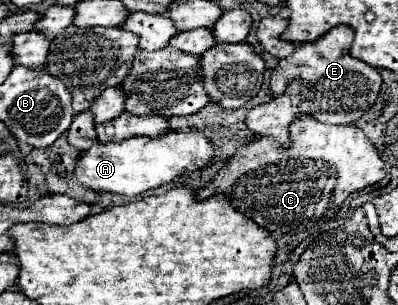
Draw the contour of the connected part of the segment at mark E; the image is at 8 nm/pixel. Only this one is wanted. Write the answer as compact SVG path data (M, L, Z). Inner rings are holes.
M336 25L322 37L310 43L302 43L296 51L280 59L278 65L272 69L270 75L270 91L272 95L282 95L284 87L290 79L302 81L302 101L300 101L300 115L310 115L322 123L332 125L348 125L358 121L376 101L382 79L376 67L350 57L348 49L352 45L354 31L348 25Z

